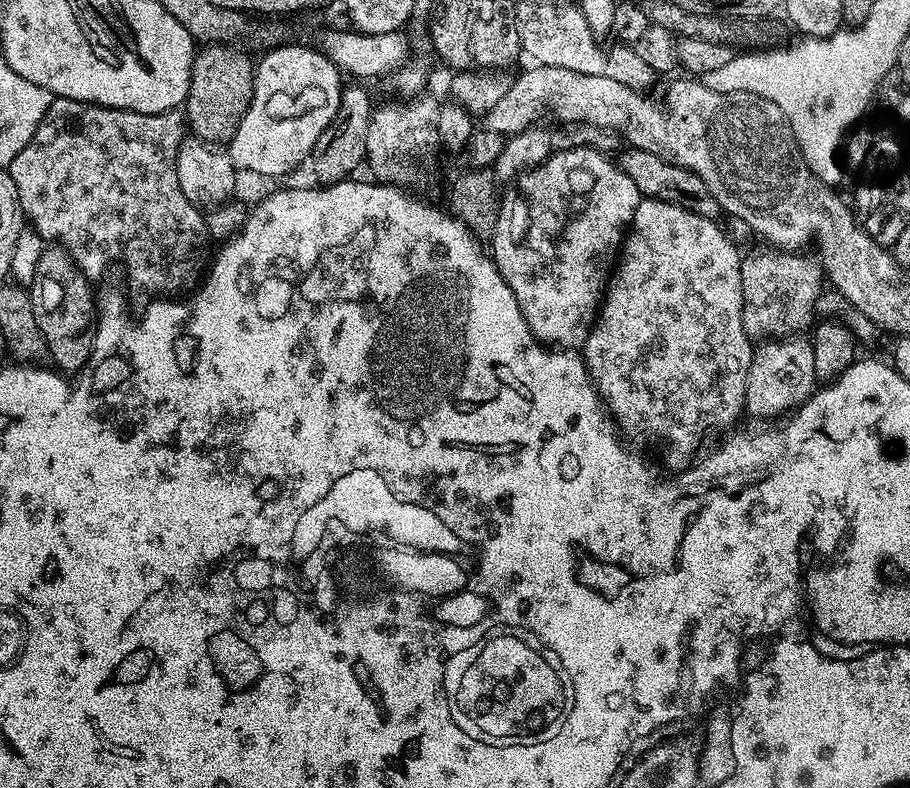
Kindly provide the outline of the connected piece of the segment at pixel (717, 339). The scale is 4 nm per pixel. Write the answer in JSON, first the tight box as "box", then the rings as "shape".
{"box":[582,199,754,470],"shape":[[[641,199],[639,206],[634,210],[634,218],[609,275],[604,289],[604,298],[600,301],[600,310],[596,313],[596,322],[592,325],[592,333],[588,335],[588,340],[582,349],[584,364],[588,367],[592,383],[596,385],[596,393],[604,401],[609,416],[625,433],[628,431],[636,436],[644,436],[647,432],[656,432],[657,438],[664,443],[664,460],[672,470],[683,470],[693,463],[697,455],[696,447],[700,444],[700,435],[707,428],[729,427],[728,429],[731,429],[736,415],[745,411],[746,374],[750,370],[754,344],[745,334],[742,326],[742,274],[740,273],[742,252],[728,241],[727,234],[719,228],[720,226],[717,221],[702,218],[682,206],[674,206],[670,202],[661,200]]]}

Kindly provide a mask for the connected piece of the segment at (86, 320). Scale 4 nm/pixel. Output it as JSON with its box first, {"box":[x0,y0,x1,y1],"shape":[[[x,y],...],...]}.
{"box":[29,244,96,373],"shape":[[[57,244],[45,247],[39,256],[34,282],[29,285],[31,306],[38,330],[46,340],[49,359],[63,373],[77,373],[85,367],[93,349],[95,336],[96,298],[93,285],[64,248]]]}

